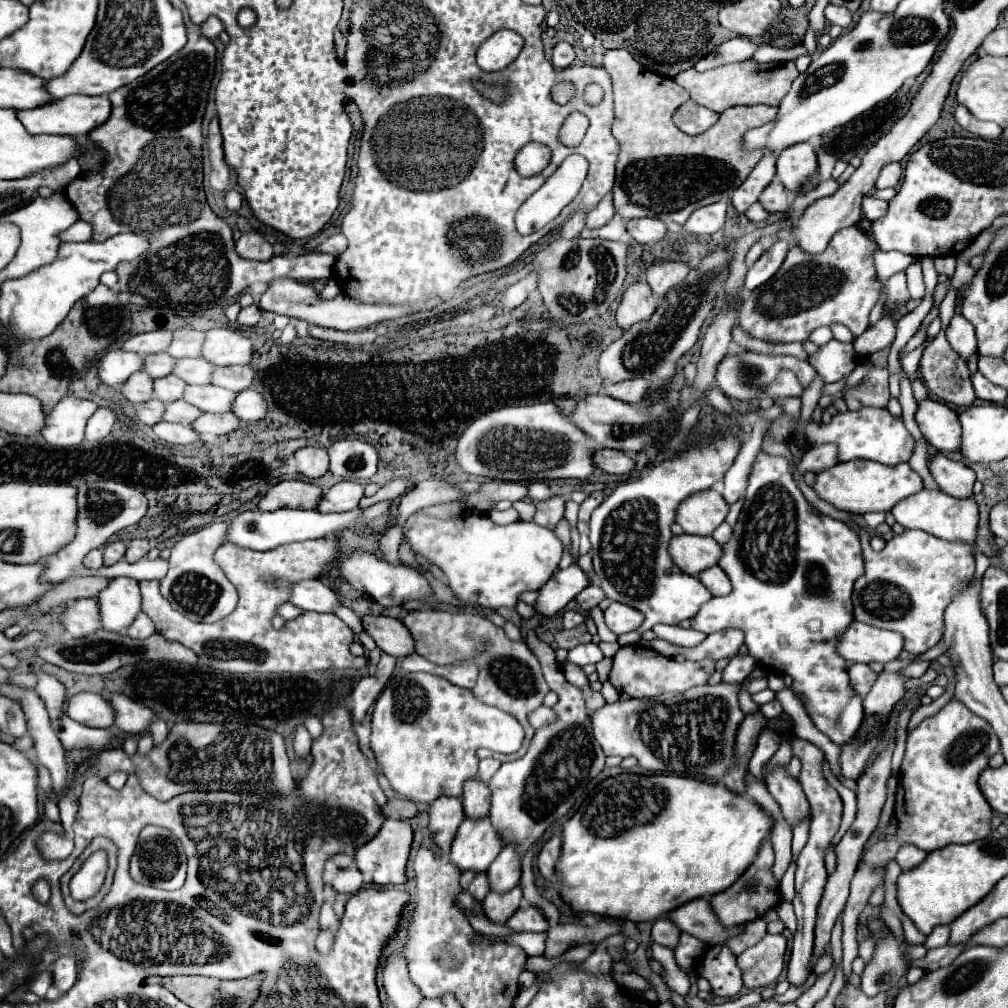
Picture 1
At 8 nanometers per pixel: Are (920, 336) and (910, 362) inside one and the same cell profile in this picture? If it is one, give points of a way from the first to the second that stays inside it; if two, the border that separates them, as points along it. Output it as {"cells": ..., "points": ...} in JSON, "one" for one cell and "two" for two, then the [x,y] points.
{"cells":"two","points":[[900,359],[901,356],[905,356],[907,352],[911,352],[911,350],[919,348],[919,346],[922,346],[928,340]]}

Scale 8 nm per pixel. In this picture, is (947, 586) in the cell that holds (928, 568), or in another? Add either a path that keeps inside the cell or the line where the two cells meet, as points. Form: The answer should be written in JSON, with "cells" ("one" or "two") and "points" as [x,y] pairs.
{"cells":"one","points":[[939,573]]}

